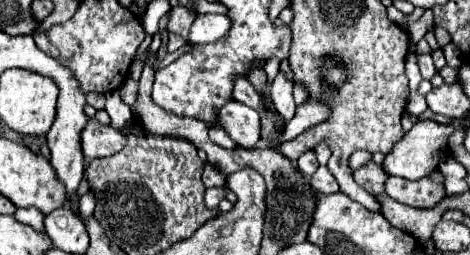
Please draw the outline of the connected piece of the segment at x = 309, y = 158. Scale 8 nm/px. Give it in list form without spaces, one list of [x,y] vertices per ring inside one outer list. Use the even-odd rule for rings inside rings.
[[[309,150],[309,152],[305,152],[299,160],[297,160],[297,166],[299,166],[299,170],[303,172],[303,176],[305,178],[309,178],[315,170],[317,170],[317,156],[315,156],[315,152],[313,150]]]

